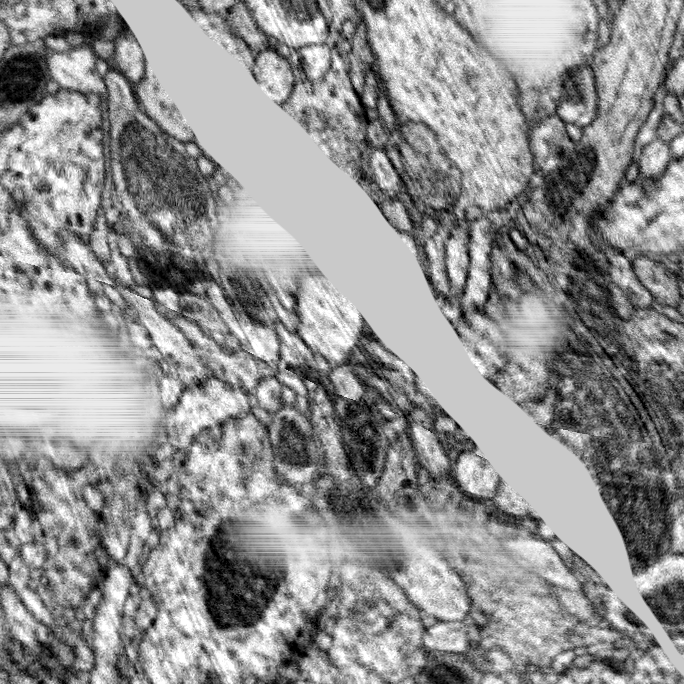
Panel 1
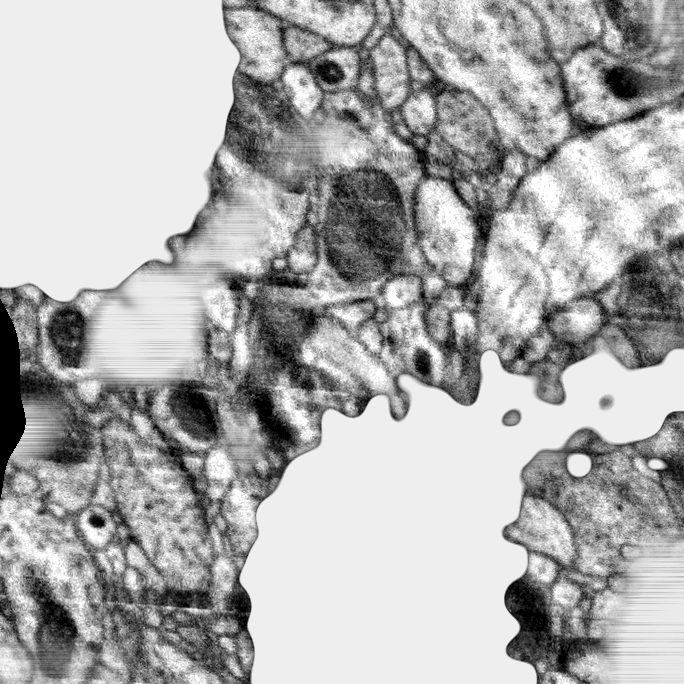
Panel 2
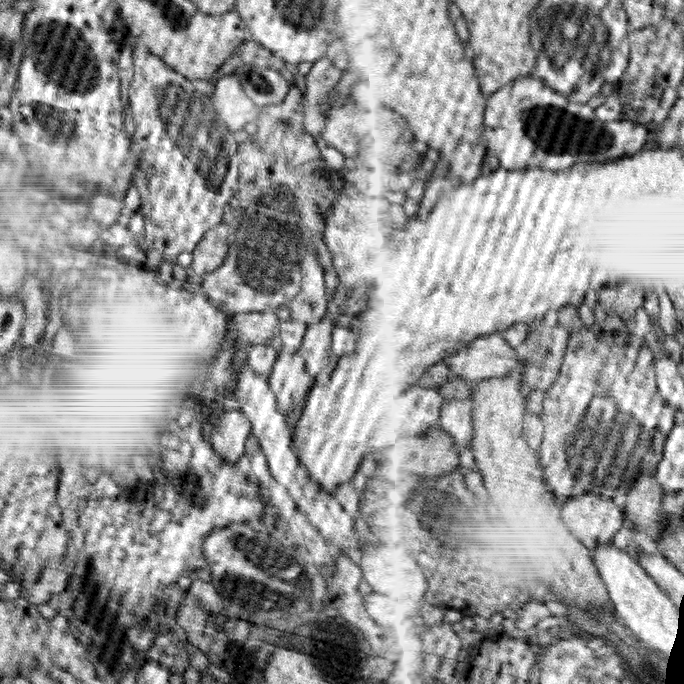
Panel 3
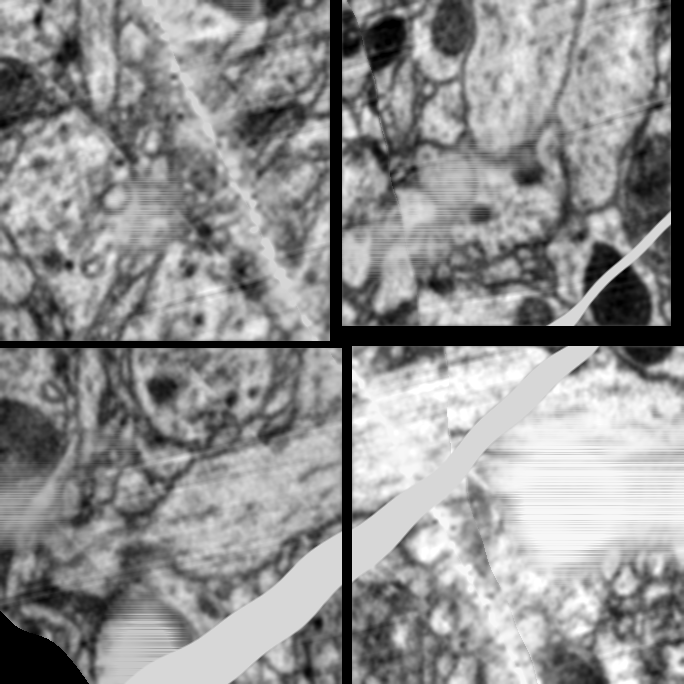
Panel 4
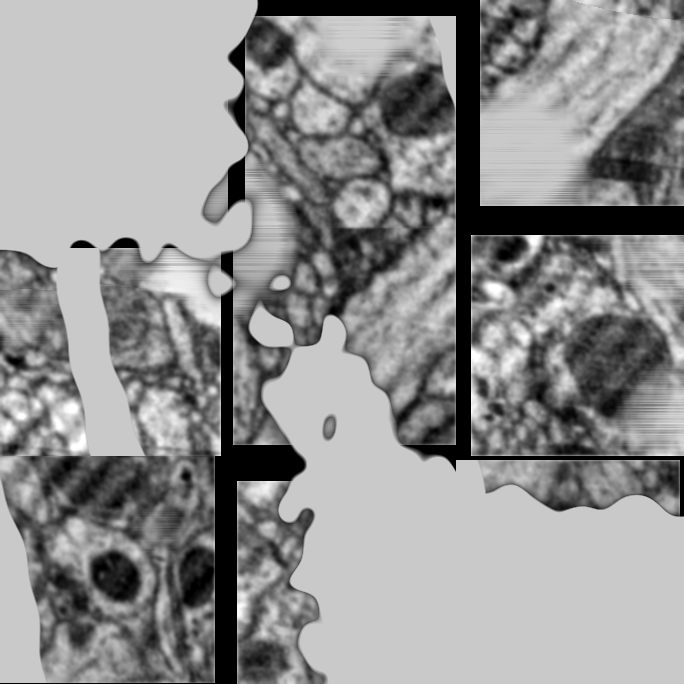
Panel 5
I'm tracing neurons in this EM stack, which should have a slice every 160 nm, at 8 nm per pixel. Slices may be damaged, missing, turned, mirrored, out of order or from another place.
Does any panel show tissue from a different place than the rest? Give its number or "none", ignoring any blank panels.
none

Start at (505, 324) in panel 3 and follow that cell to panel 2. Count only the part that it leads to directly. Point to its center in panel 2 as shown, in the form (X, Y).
(642, 186)

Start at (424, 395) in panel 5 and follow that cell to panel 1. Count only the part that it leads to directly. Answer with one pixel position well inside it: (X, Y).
(480, 475)

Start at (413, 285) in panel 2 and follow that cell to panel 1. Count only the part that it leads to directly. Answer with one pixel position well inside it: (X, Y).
(260, 343)

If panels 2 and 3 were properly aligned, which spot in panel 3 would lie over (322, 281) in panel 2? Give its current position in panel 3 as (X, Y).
(221, 285)

